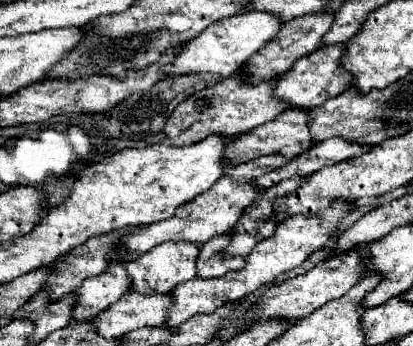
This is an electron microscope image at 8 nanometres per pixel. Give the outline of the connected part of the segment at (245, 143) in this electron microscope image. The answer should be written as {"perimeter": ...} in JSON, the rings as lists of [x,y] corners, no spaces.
{"perimeter":[[[290,108],[284,114],[280,114],[276,120],[272,120],[268,124],[262,124],[258,128],[252,128],[250,132],[240,134],[236,140],[232,140],[232,144],[228,146],[226,158],[232,164],[242,164],[246,160],[252,160],[252,158],[258,158],[258,156],[264,156],[264,154],[274,154],[274,152],[282,154],[286,158],[296,158],[298,154],[302,154],[304,150],[310,150],[314,146],[312,138],[310,138],[308,118],[310,118],[308,110]]]}

